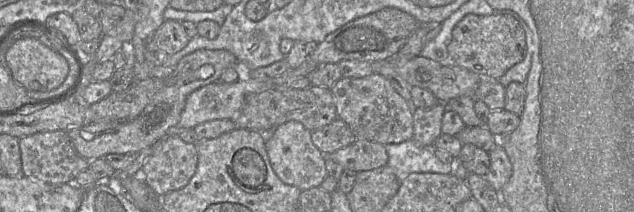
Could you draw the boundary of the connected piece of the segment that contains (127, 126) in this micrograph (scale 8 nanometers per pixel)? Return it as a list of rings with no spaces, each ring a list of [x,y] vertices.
[[[201,49],[184,56],[179,63],[168,70],[163,77],[163,87],[154,95],[143,112],[130,121],[102,121],[85,124],[79,128],[72,128],[67,135],[76,152],[87,161],[104,157],[107,154],[139,153],[143,149],[155,145],[173,131],[181,118],[188,96],[195,90],[220,81],[222,73],[229,67],[239,66],[234,54],[226,50]]]

